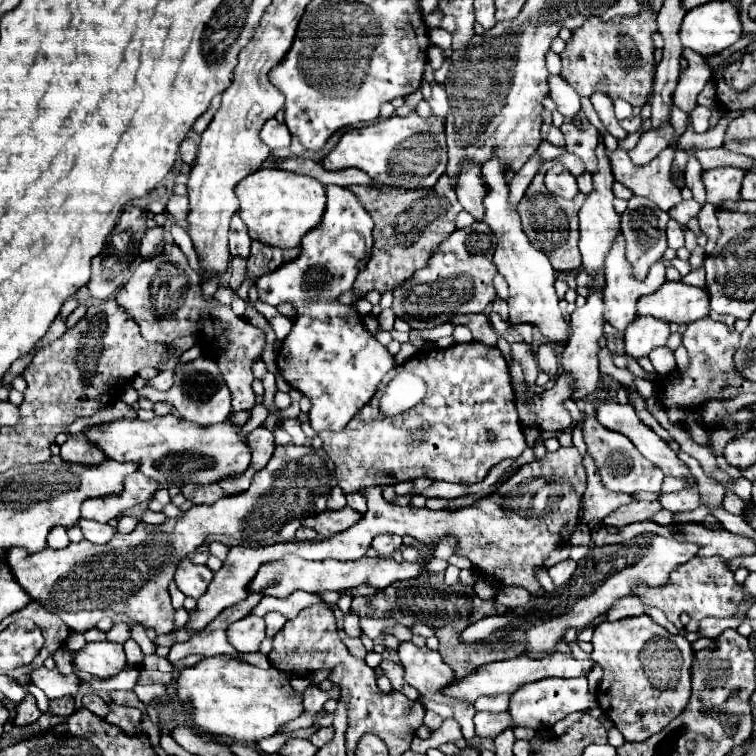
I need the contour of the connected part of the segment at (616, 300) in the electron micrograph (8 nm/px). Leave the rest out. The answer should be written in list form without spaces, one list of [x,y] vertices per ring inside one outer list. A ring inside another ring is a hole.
[[[622,234],[616,236],[614,240],[614,246],[606,258],[606,286],[604,286],[604,304],[606,304],[606,310],[604,310],[604,318],[620,332],[626,330],[626,326],[636,318],[636,300],[644,294],[650,294],[650,292],[656,292],[658,286],[664,282],[664,264],[658,262],[654,264],[654,272],[648,272],[646,274],[646,280],[638,280],[624,256],[624,240],[622,240]]]

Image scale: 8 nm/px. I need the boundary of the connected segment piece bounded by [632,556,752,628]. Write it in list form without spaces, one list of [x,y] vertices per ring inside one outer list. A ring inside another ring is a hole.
[[[696,556],[696,558],[688,560],[686,564],[680,564],[678,568],[674,568],[670,574],[670,582],[666,586],[662,586],[662,588],[636,588],[632,594],[642,596],[644,604],[660,608],[676,628],[680,628],[680,622],[676,622],[676,620],[682,612],[686,612],[692,620],[702,620],[706,616],[728,618],[734,614],[744,618],[746,608],[742,608],[740,602],[752,598],[742,592],[742,586],[736,584],[736,580],[734,580],[734,572],[728,568],[726,560],[722,560],[718,556],[712,556],[712,558],[698,558]]]

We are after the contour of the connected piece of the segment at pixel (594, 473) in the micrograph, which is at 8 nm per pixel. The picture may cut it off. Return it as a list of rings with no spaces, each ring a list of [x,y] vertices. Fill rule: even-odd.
[[[587,453],[583,457],[583,465],[588,472],[588,488],[584,492],[584,500],[582,500],[582,522],[594,522],[594,520],[602,520],[606,518],[610,512],[614,512],[618,506],[624,506],[632,500],[630,494],[616,494],[616,492],[608,492],[598,476],[598,469],[594,466],[594,460]]]

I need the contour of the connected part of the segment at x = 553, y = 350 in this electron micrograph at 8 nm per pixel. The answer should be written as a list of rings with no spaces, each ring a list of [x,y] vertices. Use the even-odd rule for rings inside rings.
[[[550,342],[540,344],[538,350],[536,350],[536,360],[538,360],[540,370],[544,370],[550,378],[558,376],[558,372],[560,372],[560,352],[554,344],[550,344]]]

